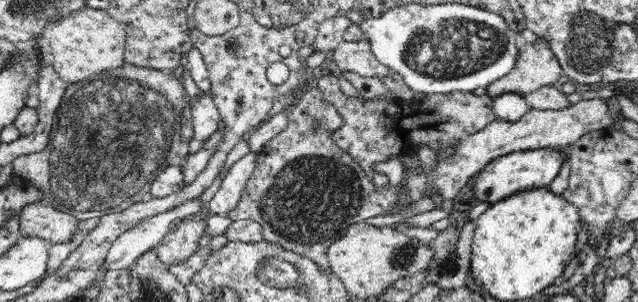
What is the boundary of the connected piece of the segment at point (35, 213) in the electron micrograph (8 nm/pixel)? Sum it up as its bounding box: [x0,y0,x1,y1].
[18,201,79,245]

